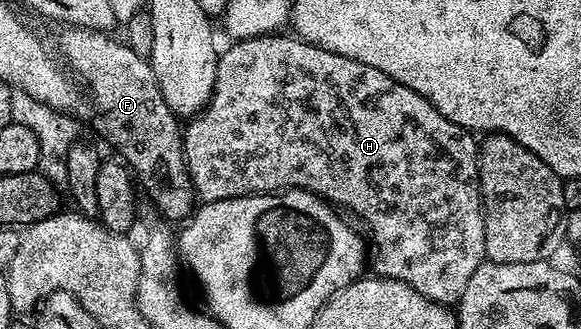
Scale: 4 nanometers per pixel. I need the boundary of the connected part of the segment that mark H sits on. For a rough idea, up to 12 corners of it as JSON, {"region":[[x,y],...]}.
{"region":[[277,32],[183,127],[201,203],[309,190],[370,270],[459,303],[473,131]]}

